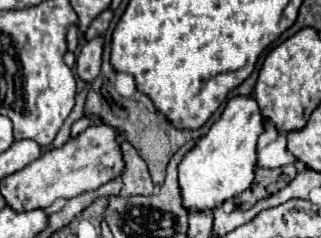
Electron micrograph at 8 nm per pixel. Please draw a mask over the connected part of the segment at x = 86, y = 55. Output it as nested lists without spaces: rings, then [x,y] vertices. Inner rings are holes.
[[[104,35],[94,37],[82,47],[80,57],[76,59],[76,73],[84,81],[92,81],[100,73],[102,65],[102,47],[104,47]]]

